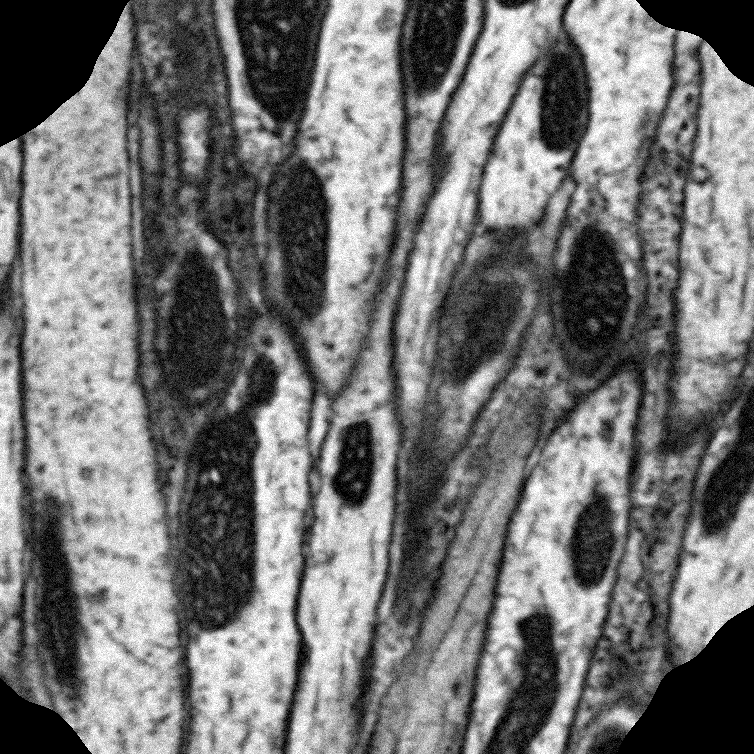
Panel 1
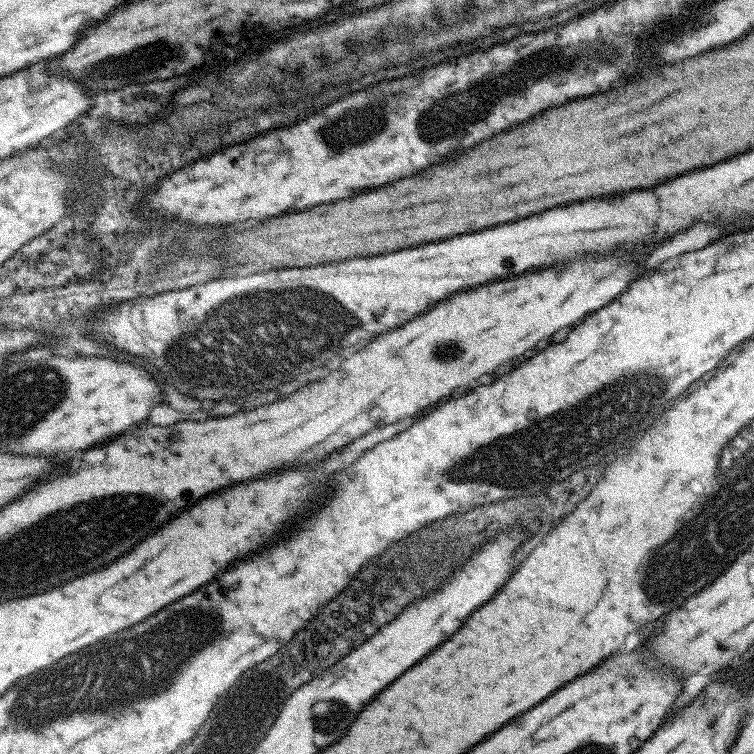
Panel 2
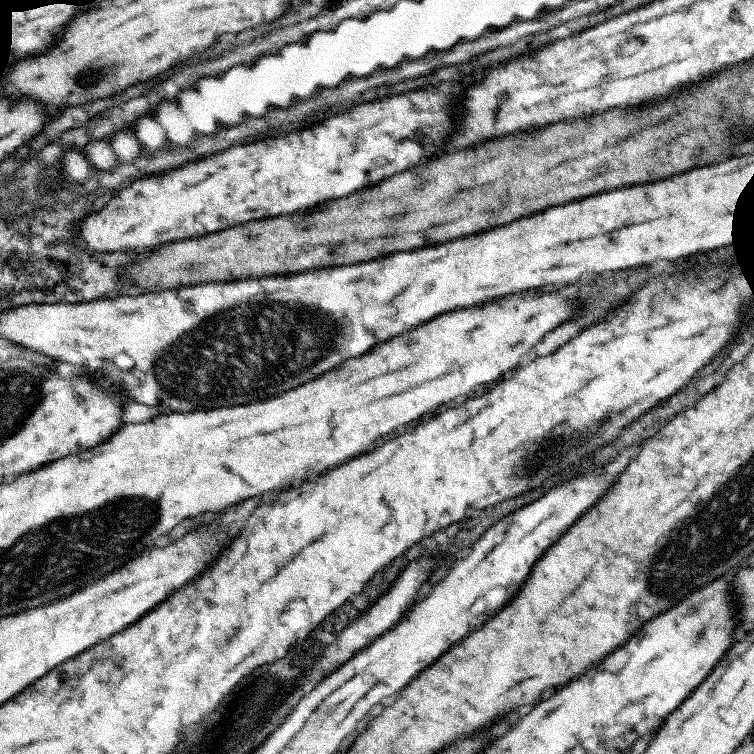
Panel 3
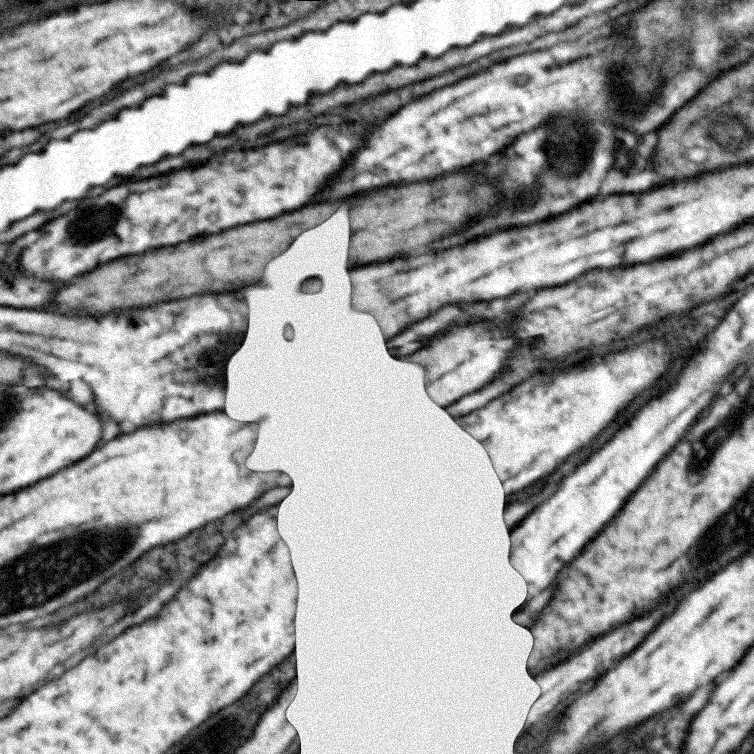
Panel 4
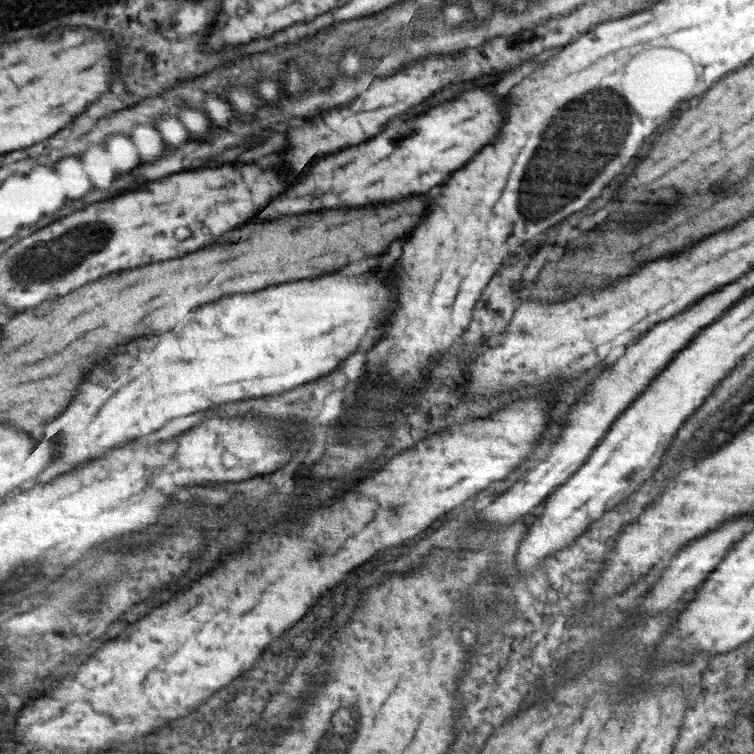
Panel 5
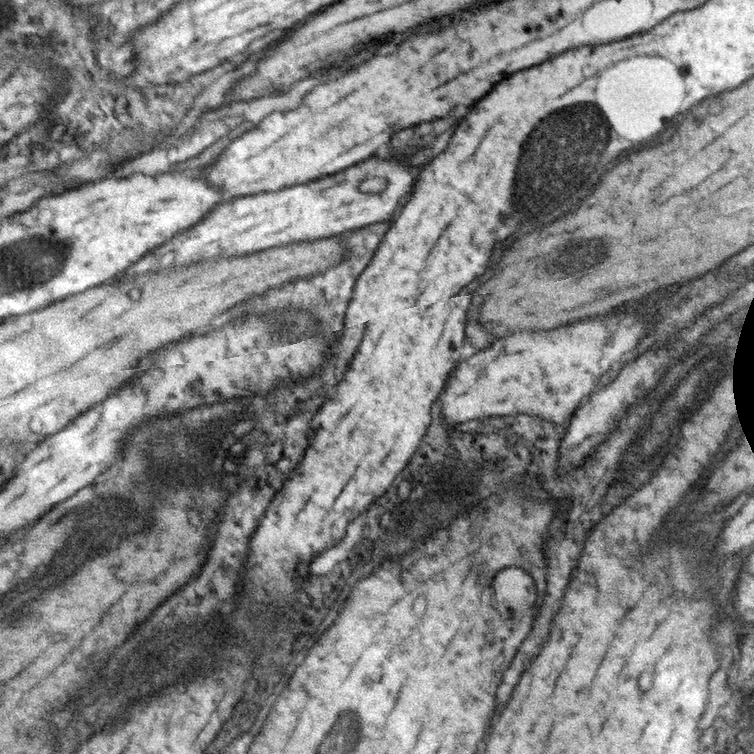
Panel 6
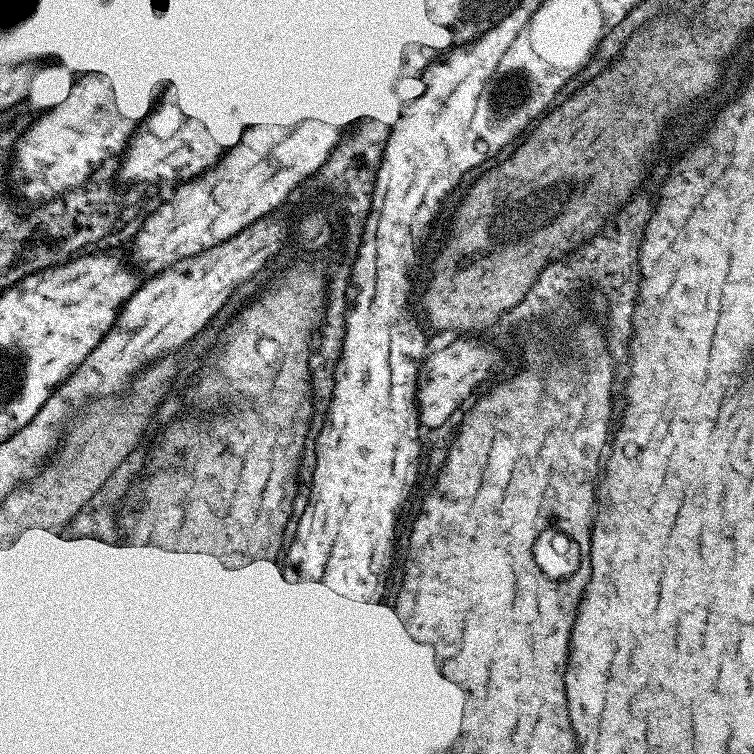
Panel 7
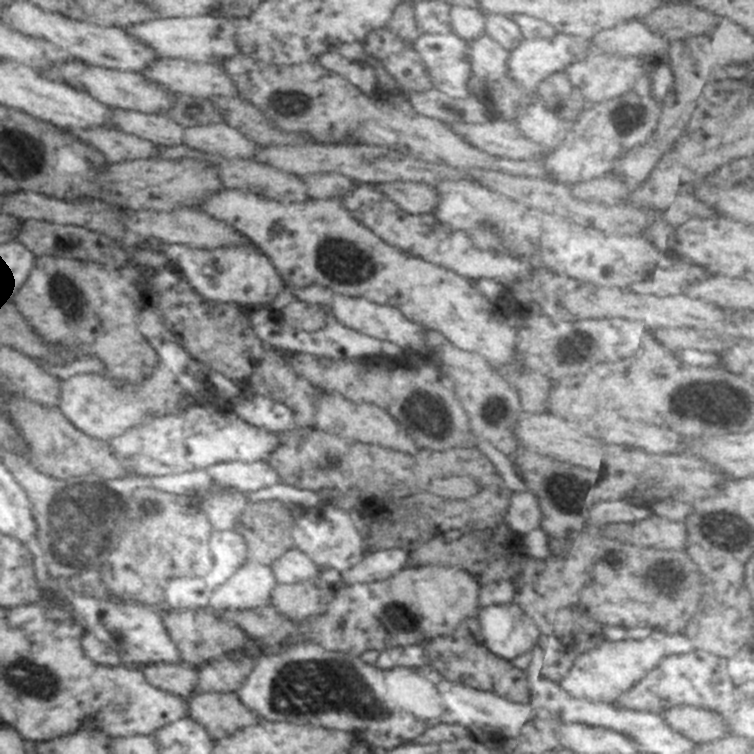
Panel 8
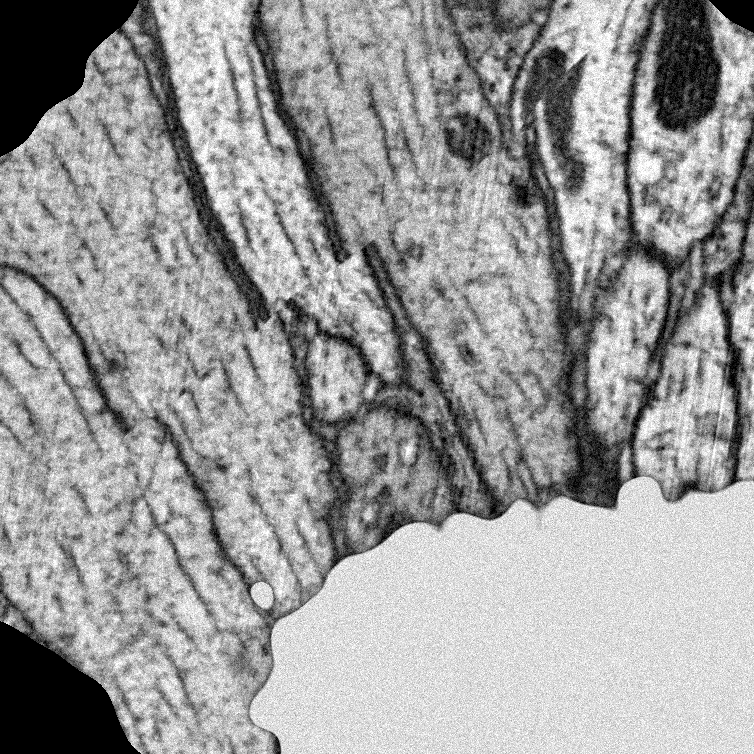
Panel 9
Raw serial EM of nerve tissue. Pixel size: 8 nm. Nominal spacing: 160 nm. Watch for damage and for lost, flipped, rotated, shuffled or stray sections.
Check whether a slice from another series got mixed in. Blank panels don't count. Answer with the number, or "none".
8

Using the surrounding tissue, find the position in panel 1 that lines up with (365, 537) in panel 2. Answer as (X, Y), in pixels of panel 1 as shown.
(255, 272)

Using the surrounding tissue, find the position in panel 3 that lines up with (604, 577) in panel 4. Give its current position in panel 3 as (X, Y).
(593, 579)

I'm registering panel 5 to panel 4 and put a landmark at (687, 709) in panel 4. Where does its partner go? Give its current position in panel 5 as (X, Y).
(685, 701)

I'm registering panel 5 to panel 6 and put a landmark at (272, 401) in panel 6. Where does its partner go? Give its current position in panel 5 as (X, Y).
(270, 394)

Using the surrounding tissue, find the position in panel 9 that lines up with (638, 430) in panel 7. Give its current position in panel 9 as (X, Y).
(152, 493)

